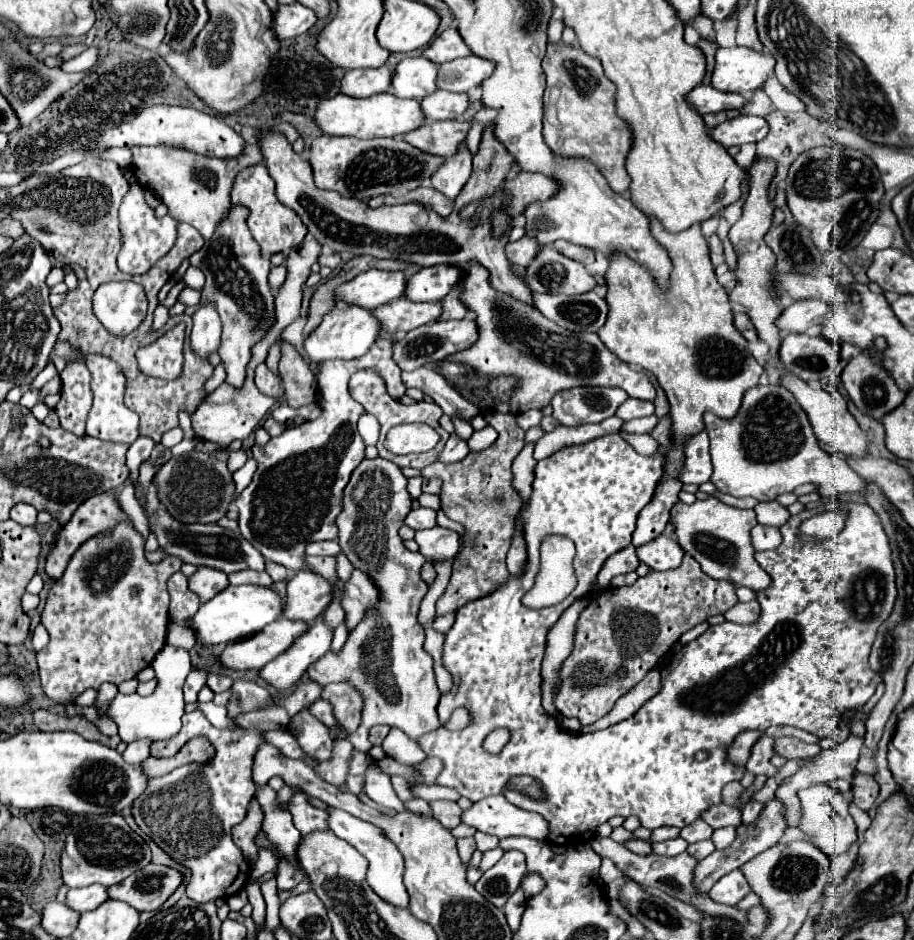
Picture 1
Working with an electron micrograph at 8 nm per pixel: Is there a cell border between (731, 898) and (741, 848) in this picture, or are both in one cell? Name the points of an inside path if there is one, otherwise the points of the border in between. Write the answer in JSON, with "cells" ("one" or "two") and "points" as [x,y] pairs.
{"cells":"two","points":[[708,893],[725,874],[741,869]]}

